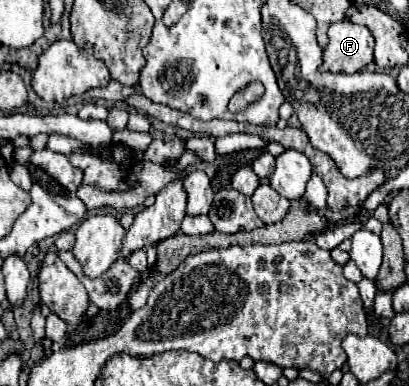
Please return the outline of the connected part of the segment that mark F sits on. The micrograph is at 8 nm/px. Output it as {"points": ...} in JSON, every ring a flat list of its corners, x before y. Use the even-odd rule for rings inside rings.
{"points":[[349,20,329,26,329,44,323,50,321,70,355,74,373,62,373,36,369,28]]}

